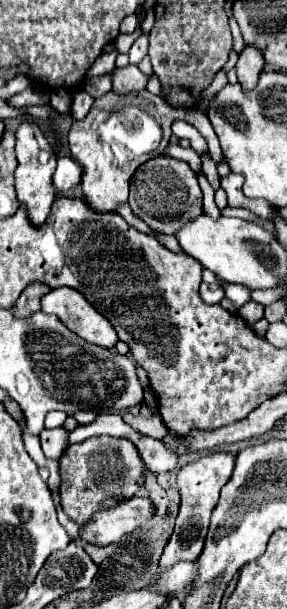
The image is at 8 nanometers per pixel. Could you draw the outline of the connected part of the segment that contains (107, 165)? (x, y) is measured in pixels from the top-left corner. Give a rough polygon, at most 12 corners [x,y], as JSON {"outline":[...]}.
{"outline":[[145,90],[107,92],[73,122],[81,198],[117,212],[157,156],[175,110]]}

